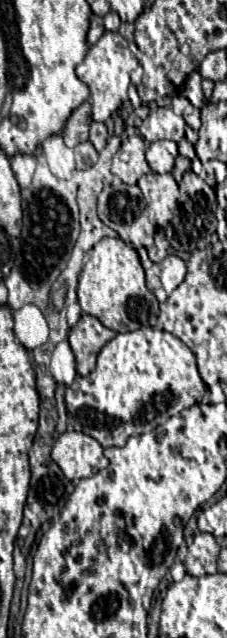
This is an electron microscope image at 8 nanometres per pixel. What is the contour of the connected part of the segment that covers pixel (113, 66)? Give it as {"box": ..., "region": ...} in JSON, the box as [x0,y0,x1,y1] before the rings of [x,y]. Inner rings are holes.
{"box":[76,32,138,122],"region":[[[104,32],[102,38],[90,46],[86,58],[76,66],[76,76],[88,84],[90,88],[90,104],[92,104],[92,118],[96,122],[106,122],[112,112],[122,106],[123,100],[128,99],[130,74],[138,68],[138,60],[128,48],[128,42],[118,32]]]}

